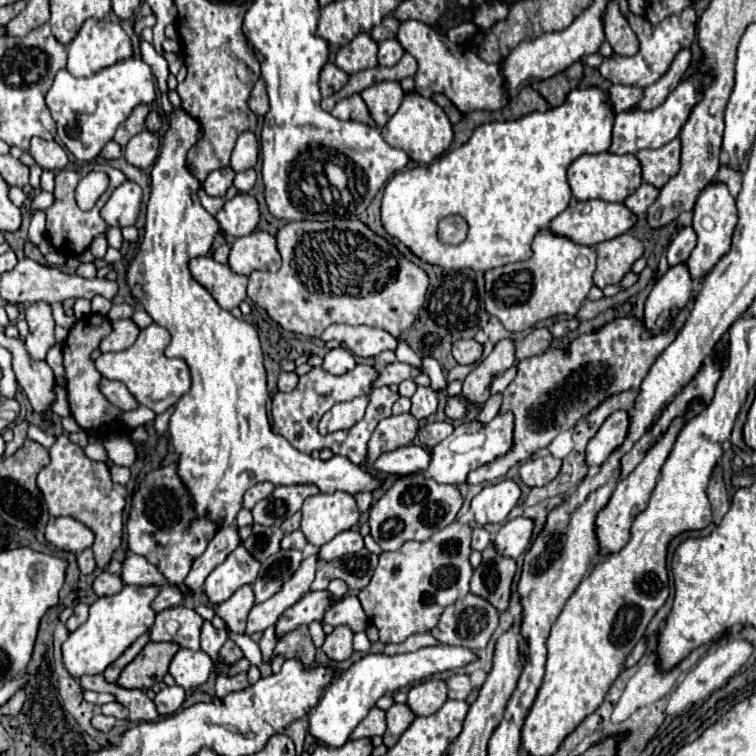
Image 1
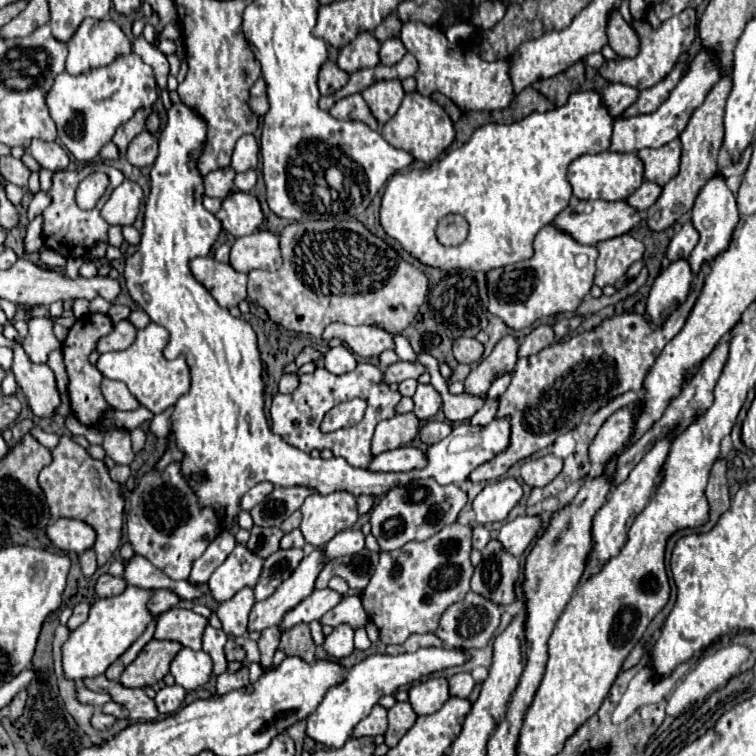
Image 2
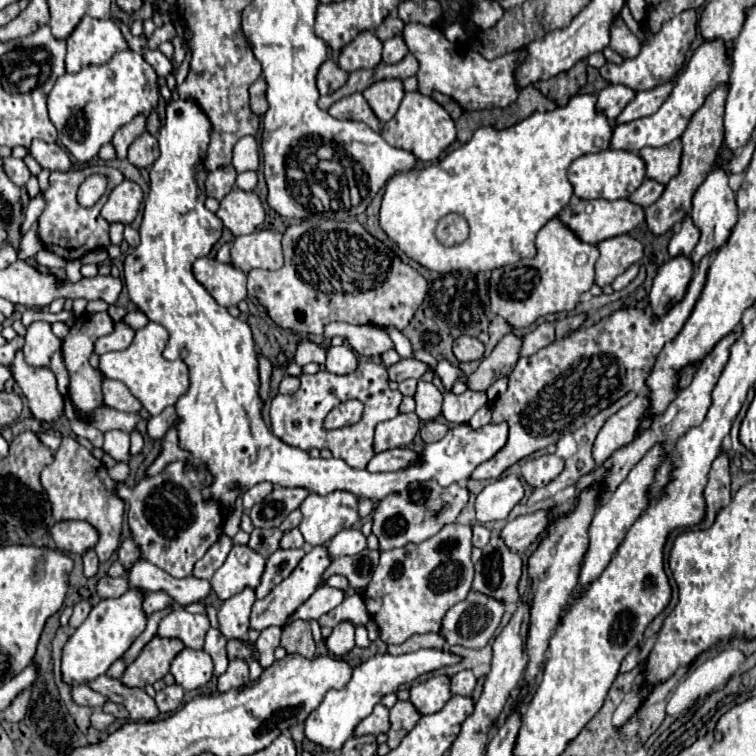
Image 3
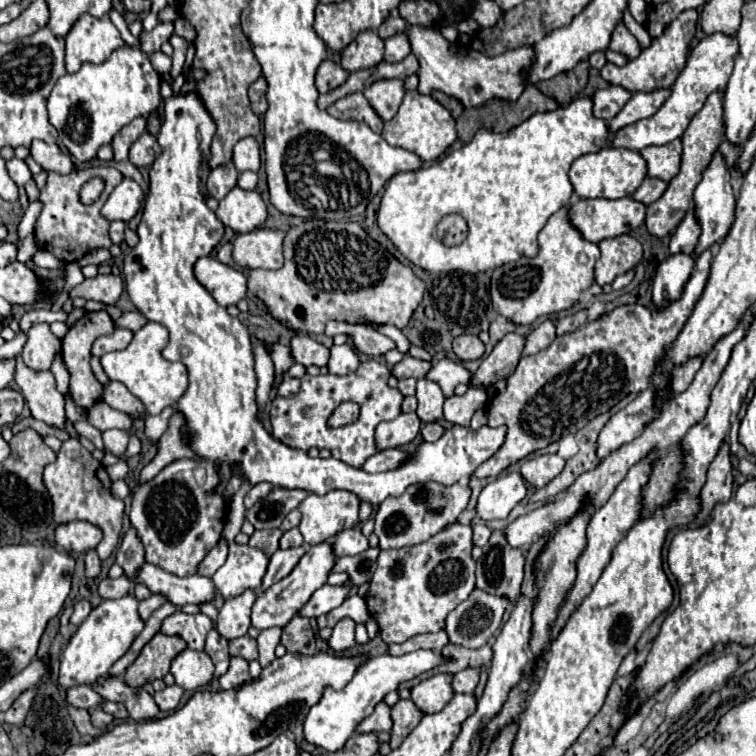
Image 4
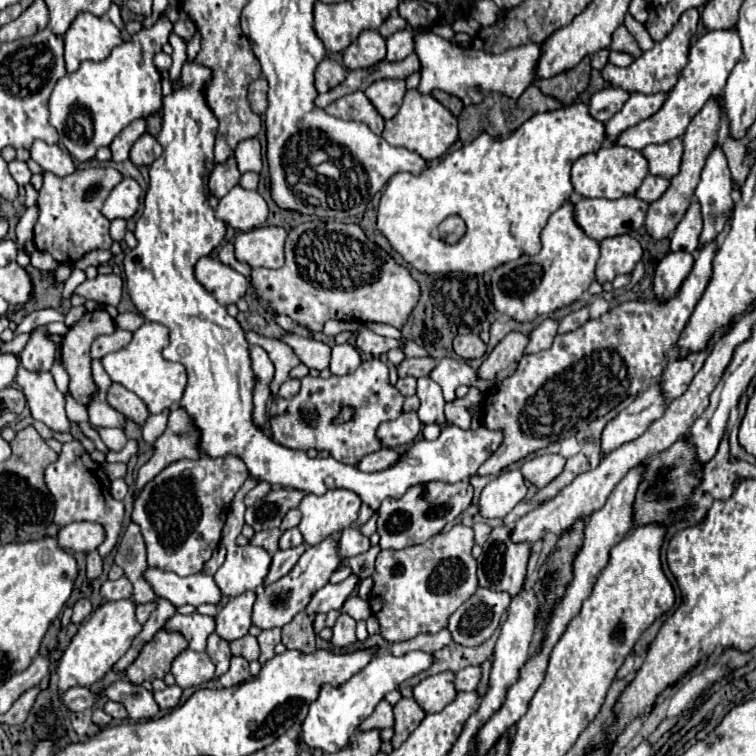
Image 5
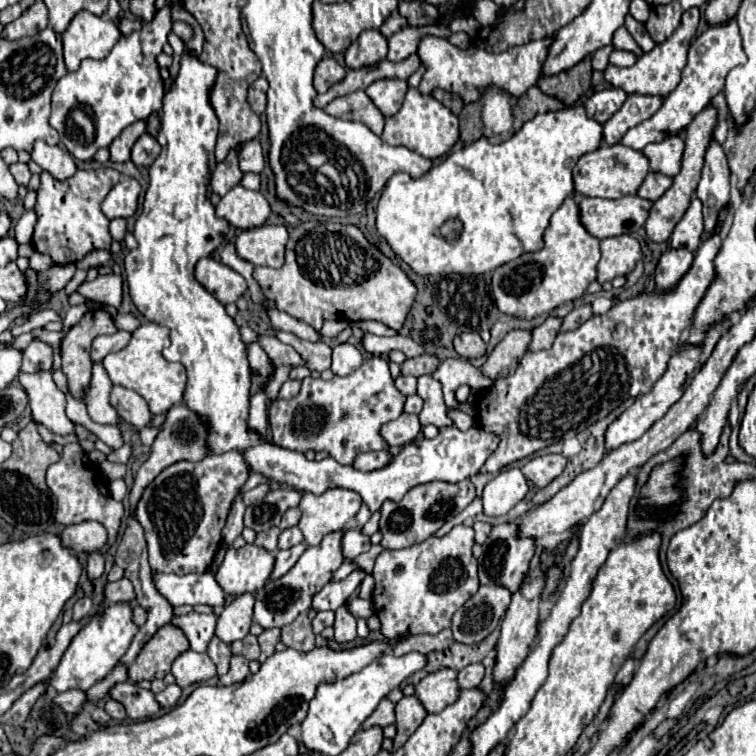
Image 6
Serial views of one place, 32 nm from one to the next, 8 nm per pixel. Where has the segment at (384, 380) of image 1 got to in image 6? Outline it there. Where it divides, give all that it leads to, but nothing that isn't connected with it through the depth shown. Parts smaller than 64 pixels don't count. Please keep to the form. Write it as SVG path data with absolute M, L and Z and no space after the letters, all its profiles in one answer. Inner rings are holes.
M422 354L416 358L410 358L402 364L402 374L412 374L412 376L422 376L422 374L432 374L440 366L440 358L432 354Z

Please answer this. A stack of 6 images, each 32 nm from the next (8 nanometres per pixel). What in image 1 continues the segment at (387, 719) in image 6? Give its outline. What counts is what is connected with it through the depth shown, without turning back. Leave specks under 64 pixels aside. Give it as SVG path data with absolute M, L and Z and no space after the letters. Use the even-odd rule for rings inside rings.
M374 706L374 708L370 710L370 714L354 728L354 732L352 732L350 738L356 740L356 738L382 736L382 734L386 732L386 720L384 720L384 716L386 716L386 712L380 710L378 706Z

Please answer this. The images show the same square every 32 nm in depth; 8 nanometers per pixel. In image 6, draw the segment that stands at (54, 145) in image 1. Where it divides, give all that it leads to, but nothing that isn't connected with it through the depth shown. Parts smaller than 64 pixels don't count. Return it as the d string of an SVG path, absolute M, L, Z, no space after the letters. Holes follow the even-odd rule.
M38 140L30 156L42 170L50 172L56 180L68 180L76 174L76 162L62 146L48 146L46 142Z

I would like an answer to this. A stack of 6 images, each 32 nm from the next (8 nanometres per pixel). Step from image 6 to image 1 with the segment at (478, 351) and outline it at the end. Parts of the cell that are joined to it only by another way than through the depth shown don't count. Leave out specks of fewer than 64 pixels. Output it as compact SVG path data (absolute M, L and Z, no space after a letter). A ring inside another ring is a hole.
M458 340L452 354L458 364L476 364L482 356L482 346L476 340Z

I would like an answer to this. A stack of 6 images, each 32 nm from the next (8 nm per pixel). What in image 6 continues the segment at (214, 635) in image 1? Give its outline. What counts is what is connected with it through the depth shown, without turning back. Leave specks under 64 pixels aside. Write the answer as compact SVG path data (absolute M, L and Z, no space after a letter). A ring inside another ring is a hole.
M214 636L212 642L210 642L210 646L208 646L208 654L210 654L210 658L214 660L214 664L218 666L218 676L226 674L226 672L228 672L228 666L230 666L230 658L232 658L230 646L224 644L222 640L218 640L218 638Z

